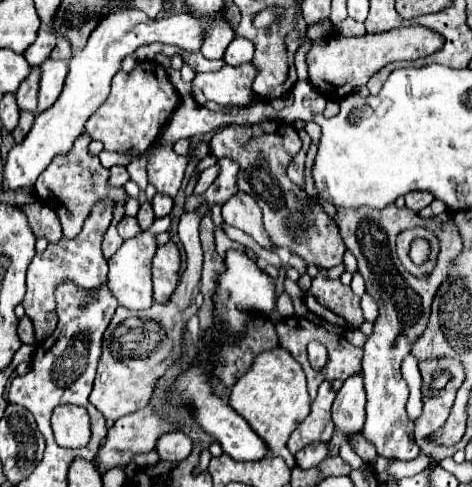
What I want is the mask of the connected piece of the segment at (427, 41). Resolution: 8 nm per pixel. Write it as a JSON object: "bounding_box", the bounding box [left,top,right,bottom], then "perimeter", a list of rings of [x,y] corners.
{"bounding_box":[306,26,443,98],"perimeter":[[[401,26],[389,30],[387,34],[365,34],[361,38],[345,38],[335,34],[331,40],[313,42],[313,48],[306,58],[308,80],[325,98],[343,98],[355,92],[359,86],[365,86],[367,80],[385,64],[395,60],[425,58],[435,54],[435,50],[441,50],[441,44],[443,36],[427,30],[425,26]]]}

